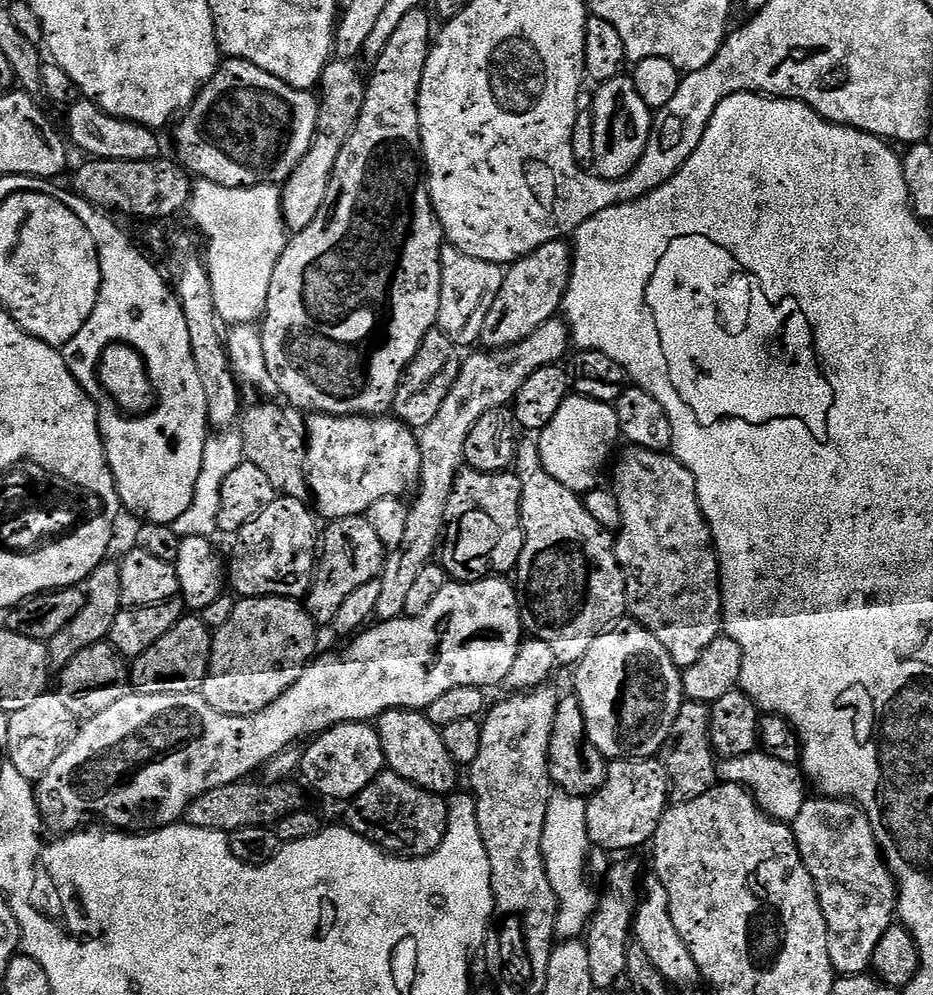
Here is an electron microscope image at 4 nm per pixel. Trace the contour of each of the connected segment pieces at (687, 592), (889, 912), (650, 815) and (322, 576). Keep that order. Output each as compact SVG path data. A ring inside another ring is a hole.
M628 446L625 449L624 453L622 453L623 451L619 453L620 461L618 461L619 456L615 461L615 464L617 463L616 473L613 474L610 484L618 498L618 508L622 510L618 529L620 537L618 535L615 537L614 551L620 568L624 571L624 581L628 591L627 615L646 630L650 630L650 634L654 634L654 638L658 638L658 642L662 642L662 646L666 646L676 667L683 670L694 666L694 662L698 662L698 658L702 658L702 650L706 650L706 646L710 646L710 642L714 642L714 638L722 635L724 598L720 594L720 558L716 555L716 545L712 543L712 531L709 530L708 523L704 520L704 512L700 509L700 499L696 493L696 483L691 468L687 468L682 461L676 459L675 455L669 454L667 451L655 452L649 448L635 446Z
M817 795L805 800L798 818L790 827L804 864L816 883L816 893L826 918L830 962L840 976L858 976L867 973L872 966L874 950L882 934L893 924L898 912L898 885L884 853L878 846L878 838L870 826L870 818L848 798Z
M663 759L614 760L597 792L587 797L586 830L593 845L608 852L624 854L627 848L640 848L649 843L658 830L662 814L670 806L668 766Z
M367 515L351 516L350 518L338 518L327 525L328 529L323 529L322 543L318 548L318 567L315 576L312 577L312 589L306 597L306 607L312 619L317 625L331 625L332 619L338 614L342 607L342 602L358 590L358 586L366 586L366 582L377 579L384 570L384 561L386 559L386 549L382 538L378 538L374 526L370 526Z

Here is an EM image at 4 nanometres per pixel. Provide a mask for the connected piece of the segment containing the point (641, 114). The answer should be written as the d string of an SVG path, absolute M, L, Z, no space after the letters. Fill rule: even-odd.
M618 75L603 81L597 88L600 89L596 97L590 101L594 118L594 168L605 180L622 180L641 167L652 138L654 112L642 102L642 94L638 94L638 86L631 75Z

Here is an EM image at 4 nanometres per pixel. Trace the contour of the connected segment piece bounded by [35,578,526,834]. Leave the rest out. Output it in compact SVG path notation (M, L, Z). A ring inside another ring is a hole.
M489 578L487 580L475 580L469 584L449 582L437 594L434 602L430 602L430 606L426 606L426 610L422 610L422 614L418 614L417 616L403 615L398 620L381 620L373 623L371 626L363 629L351 641L353 644L341 656L317 655L316 659L308 665L308 669L298 678L298 682L294 682L294 686L290 686L290 690L286 690L286 694L282 694L277 700L270 702L270 706L266 706L266 710L258 710L258 714L250 714L249 716L222 714L218 710L214 710L214 706L210 706L210 702L206 702L206 698L200 692L191 692L190 694L154 694L153 696L129 694L123 696L121 700L114 702L114 706L102 710L102 714L83 721L77 727L76 737L72 739L70 746L66 746L66 750L62 750L62 754L58 754L58 762L54 762L54 766L50 766L50 770L46 770L44 777L35 785L36 805L40 808L43 823L47 827L49 824L56 831L53 833L56 834L67 834L77 831L83 825L80 823L87 816L97 816L100 820L109 820L112 823L109 825L116 830L155 830L157 828L165 828L168 824L177 823L187 813L190 805L202 794L206 794L218 786L226 786L227 784L235 784L243 781L245 778L251 777L248 776L251 772L259 773L268 761L274 759L279 752L289 751L295 745L292 743L295 740L302 739L303 736L315 738L327 728L333 728L339 724L372 722L379 718L383 712L389 712L395 708L427 710L430 702L435 702L440 695L447 694L448 691L454 690L458 686L478 686L485 690L491 690L495 684L505 683L508 680L510 670L514 670L514 658L518 658L520 642L526 632L522 619L521 597L518 595L517 589L511 583L508 585L506 581L507 579L504 578Z

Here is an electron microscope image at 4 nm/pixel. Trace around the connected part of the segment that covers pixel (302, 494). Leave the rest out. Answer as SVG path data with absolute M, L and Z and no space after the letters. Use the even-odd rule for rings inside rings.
M260 402L243 409L238 420L238 431L244 447L244 459L247 463L259 466L270 477L274 490L281 496L307 501L310 496L308 484L308 449L306 432L291 416L287 407L279 408L276 402Z

